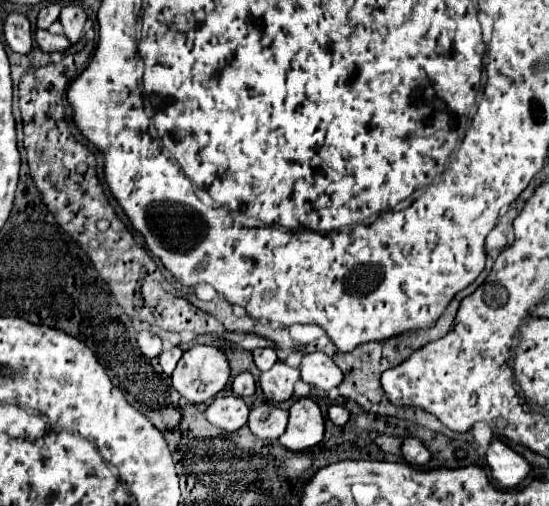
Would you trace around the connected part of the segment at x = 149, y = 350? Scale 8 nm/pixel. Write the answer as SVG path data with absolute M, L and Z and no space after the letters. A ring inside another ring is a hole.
M141 331L137 335L137 343L139 343L141 353L145 357L149 357L149 359L153 359L153 357L157 357L161 353L161 339L151 331Z

